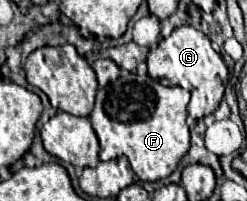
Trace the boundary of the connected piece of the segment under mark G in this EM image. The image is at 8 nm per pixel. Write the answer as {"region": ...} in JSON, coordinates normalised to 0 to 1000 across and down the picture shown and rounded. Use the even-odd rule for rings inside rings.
{"region":[[[781,129],[709,139],[684,189],[660,189],[628,239],[603,249],[595,328],[603,328],[603,378],[644,398],[652,418],[761,438],[773,488],[757,552],[773,587],[806,597],[879,547],[911,448],[903,408],[919,408],[927,358],[895,269],[862,249],[854,199],[822,159],[789,149]]]}

